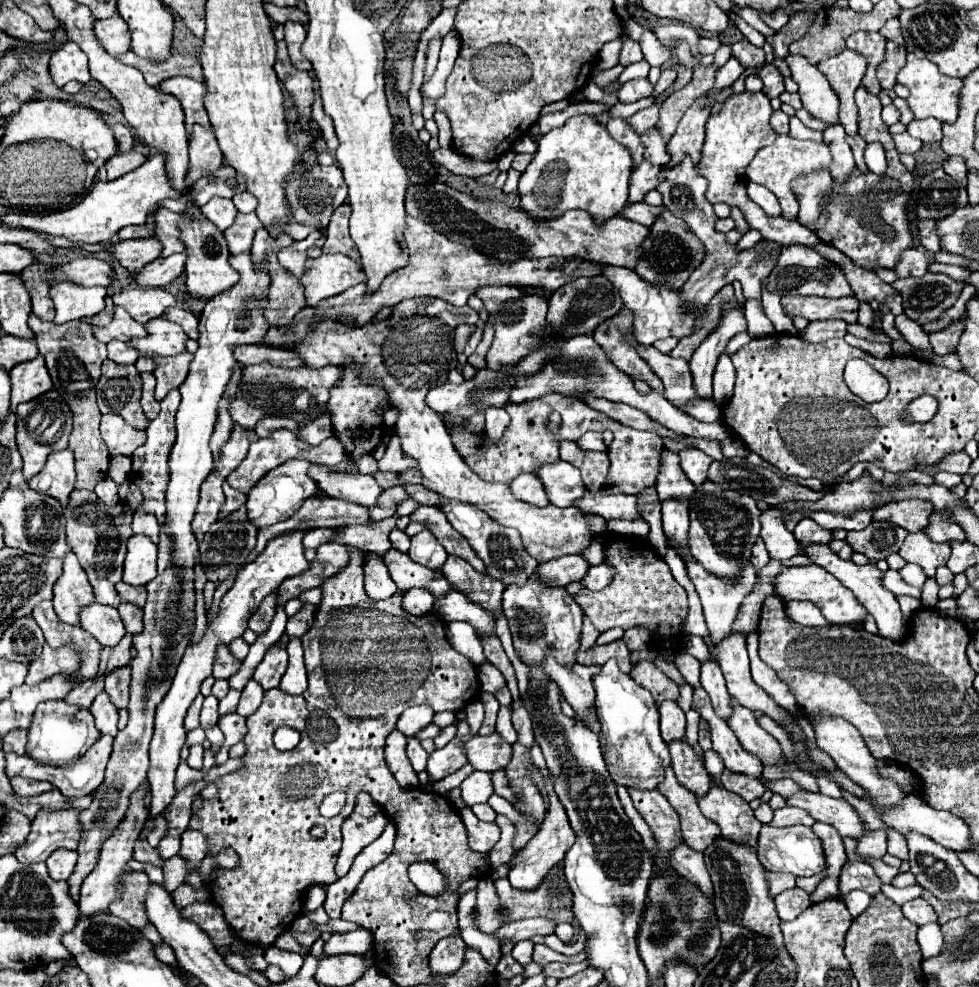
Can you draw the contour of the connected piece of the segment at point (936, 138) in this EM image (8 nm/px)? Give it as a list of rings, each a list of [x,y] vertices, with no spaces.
[[[926,118],[926,120],[912,120],[906,126],[908,134],[922,140],[922,142],[940,142],[942,140],[942,122],[936,118]]]

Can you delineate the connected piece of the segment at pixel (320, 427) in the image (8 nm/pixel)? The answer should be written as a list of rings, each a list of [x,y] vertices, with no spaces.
[[[322,414],[318,420],[314,422],[306,422],[306,424],[300,424],[300,438],[312,446],[320,444],[324,438],[330,438],[334,436],[334,430],[332,430],[332,422],[330,422],[330,416],[328,414]]]

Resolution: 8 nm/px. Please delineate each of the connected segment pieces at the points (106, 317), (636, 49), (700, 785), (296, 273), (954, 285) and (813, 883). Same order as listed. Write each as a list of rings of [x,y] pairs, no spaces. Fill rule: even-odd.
[[[108,298],[108,306],[106,306],[102,312],[98,312],[96,316],[88,318],[86,322],[94,324],[94,326],[106,326],[106,324],[110,324],[110,322],[112,322],[112,314],[114,314],[114,304],[112,304],[112,300]]]
[[[632,38],[624,40],[624,46],[622,46],[622,52],[620,52],[618,64],[620,64],[620,66],[630,66],[630,64],[640,62],[640,60],[644,60],[644,54],[642,54],[642,50],[640,50],[640,44],[634,42]]]
[[[674,740],[668,744],[672,756],[672,768],[682,786],[692,790],[696,796],[704,796],[712,786],[710,774],[704,768],[702,758],[686,740]]]
[[[320,232],[318,234],[314,234],[314,236],[308,236],[304,242],[294,242],[292,246],[288,246],[288,248],[282,248],[280,252],[278,252],[278,262],[294,276],[294,278],[302,278],[302,274],[304,274],[304,262],[306,262],[306,250],[310,248],[310,246],[314,246],[316,244],[316,240],[320,238]]]
[[[926,274],[922,278],[900,278],[892,284],[904,298],[904,314],[918,324],[926,324],[950,308],[962,290],[962,282],[946,274]]]
[[[822,872],[822,874],[816,874],[816,876],[810,876],[810,878],[798,878],[796,880],[796,886],[798,888],[802,888],[802,890],[806,890],[808,894],[812,892],[812,890],[816,890],[816,886],[818,886],[818,882],[824,878],[826,874]]]

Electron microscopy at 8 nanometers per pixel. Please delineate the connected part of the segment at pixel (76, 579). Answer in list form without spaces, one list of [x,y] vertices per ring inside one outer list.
[[[68,552],[62,562],[62,576],[54,584],[54,610],[62,622],[78,624],[80,608],[94,602],[92,586],[74,552]]]

